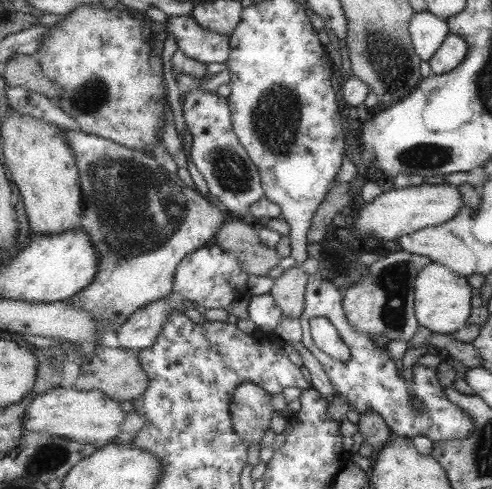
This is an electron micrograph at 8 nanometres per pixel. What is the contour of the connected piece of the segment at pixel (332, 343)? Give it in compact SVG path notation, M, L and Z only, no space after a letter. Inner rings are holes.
M313 316L309 319L309 336L317 349L325 352L337 361L349 358L349 350L339 338L334 325L324 316Z

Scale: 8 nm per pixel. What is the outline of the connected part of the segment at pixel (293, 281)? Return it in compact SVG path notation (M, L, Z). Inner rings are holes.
M301 267L277 271L273 275L272 287L267 293L281 314L298 318L303 310L303 292L309 282L309 275Z

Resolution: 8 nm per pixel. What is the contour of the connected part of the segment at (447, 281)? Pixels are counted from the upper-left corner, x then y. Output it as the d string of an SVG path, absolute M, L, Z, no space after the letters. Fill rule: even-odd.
M439 263L427 264L415 274L413 282L413 310L418 324L426 327L435 336L451 334L467 323L471 313L473 288L463 275L455 274Z

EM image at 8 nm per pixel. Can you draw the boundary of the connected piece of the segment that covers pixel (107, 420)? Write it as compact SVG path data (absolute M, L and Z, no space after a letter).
M59 386L35 396L26 406L24 420L27 422L23 422L23 426L31 432L49 432L51 436L67 436L69 440L81 444L108 444L120 433L121 423L126 416L119 405L101 390L79 391L73 386L69 389Z

